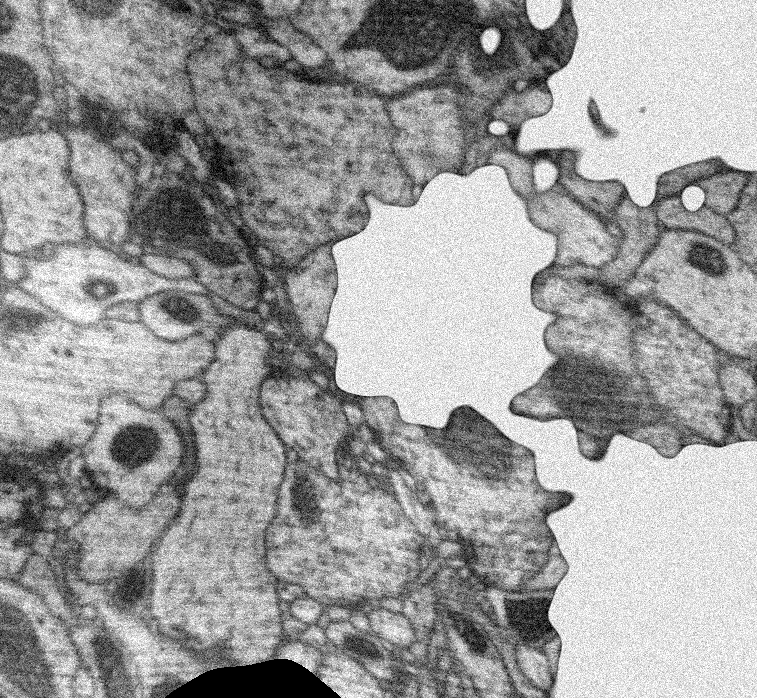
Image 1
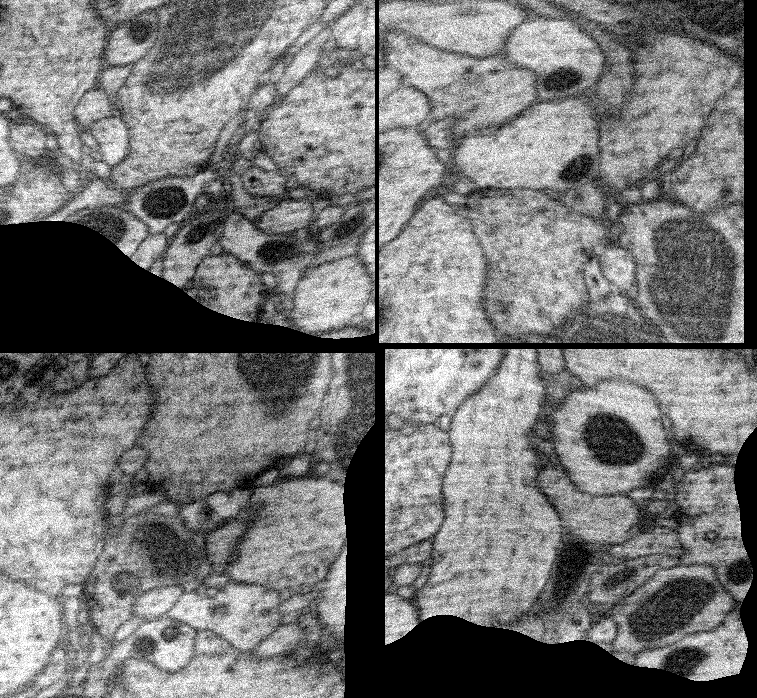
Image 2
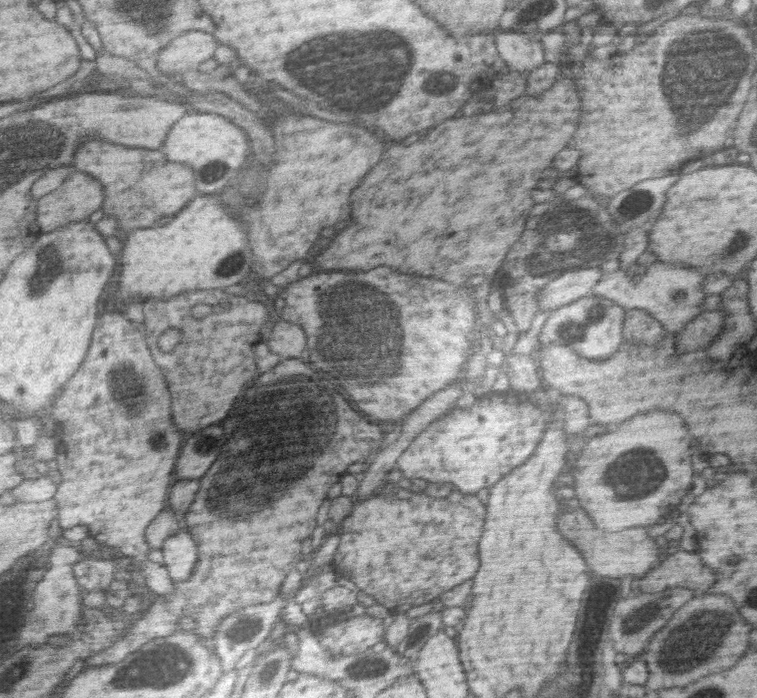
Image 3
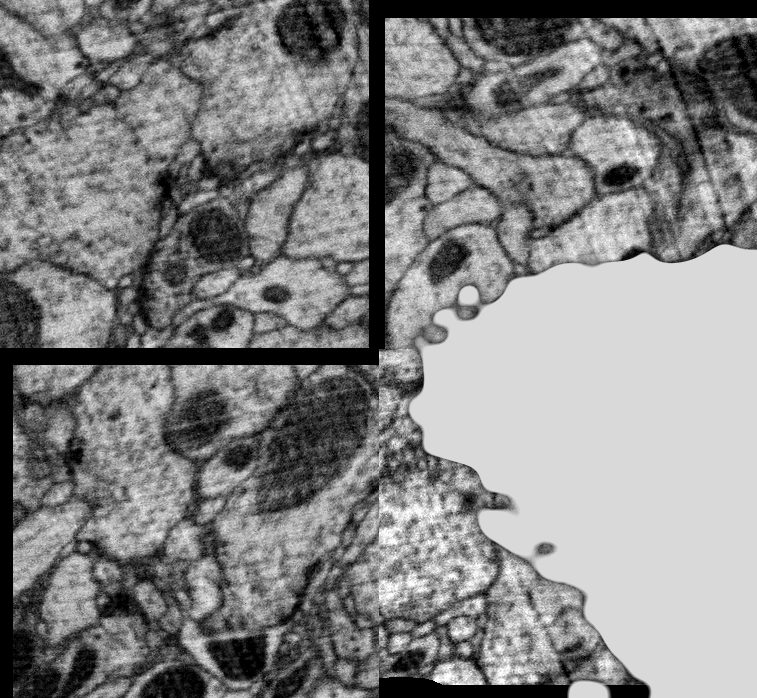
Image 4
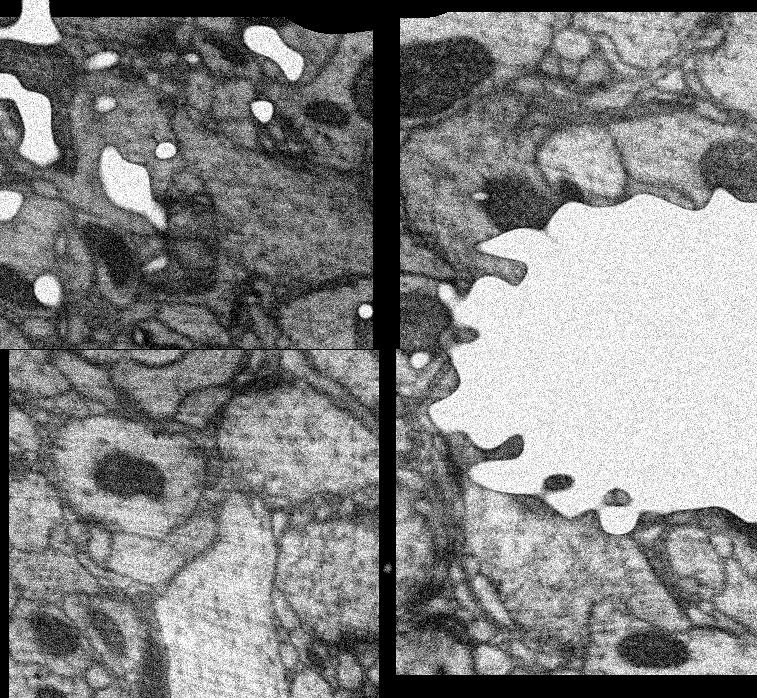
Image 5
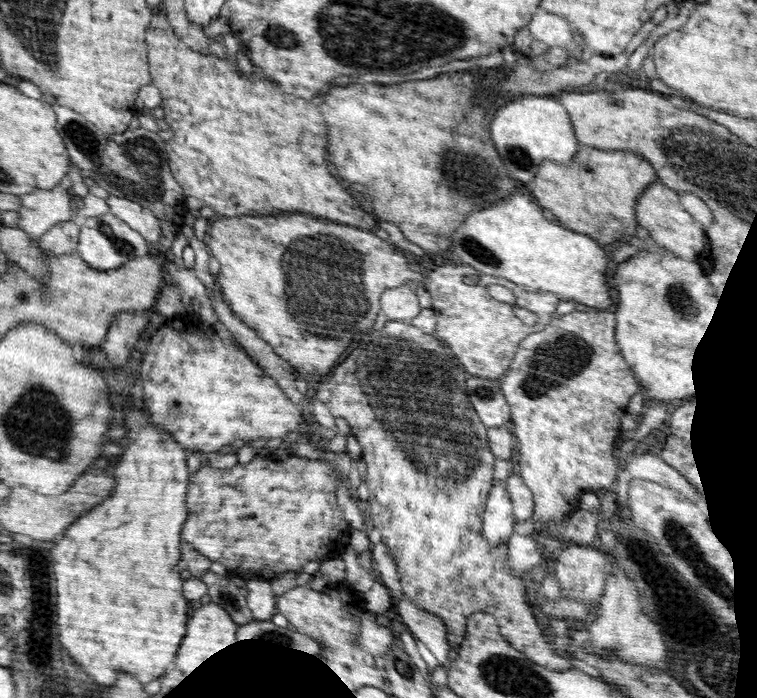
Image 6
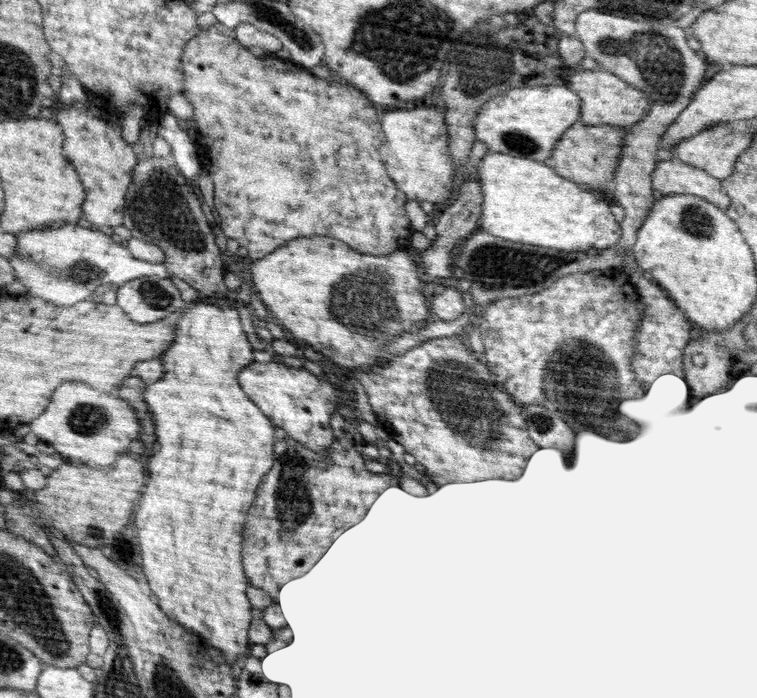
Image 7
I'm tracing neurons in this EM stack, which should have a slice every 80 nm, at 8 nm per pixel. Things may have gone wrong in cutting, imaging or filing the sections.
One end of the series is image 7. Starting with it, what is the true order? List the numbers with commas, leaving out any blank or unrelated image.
7, 1, 4, 2, 3, 6, 5

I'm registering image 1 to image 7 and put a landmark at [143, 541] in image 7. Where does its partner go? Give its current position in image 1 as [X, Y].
[157, 566]

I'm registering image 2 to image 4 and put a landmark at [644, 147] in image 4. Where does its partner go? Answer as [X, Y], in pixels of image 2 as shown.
[600, 51]

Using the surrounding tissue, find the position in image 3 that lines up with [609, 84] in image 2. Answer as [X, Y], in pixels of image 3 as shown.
[262, 174]

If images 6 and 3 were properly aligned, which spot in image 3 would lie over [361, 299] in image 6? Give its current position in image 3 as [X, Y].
[322, 343]

